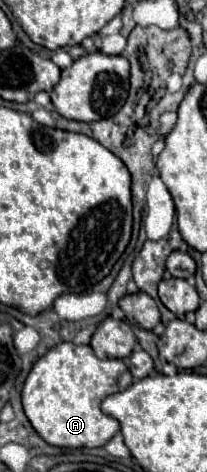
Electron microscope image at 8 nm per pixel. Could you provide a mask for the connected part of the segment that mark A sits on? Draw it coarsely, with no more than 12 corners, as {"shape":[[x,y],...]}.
{"shape":[[59,343],[31,369],[23,409],[60,448],[103,447],[101,411],[133,375],[89,345]]}

